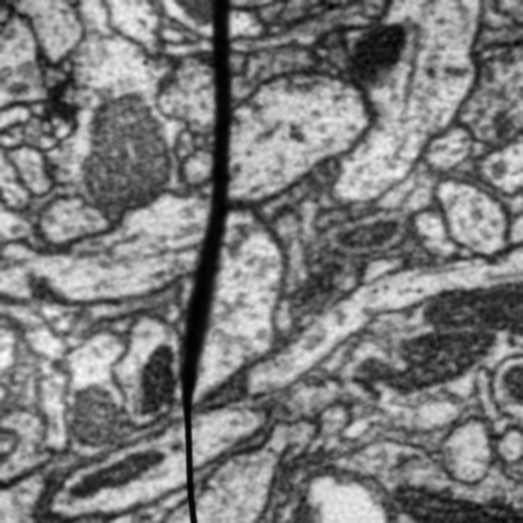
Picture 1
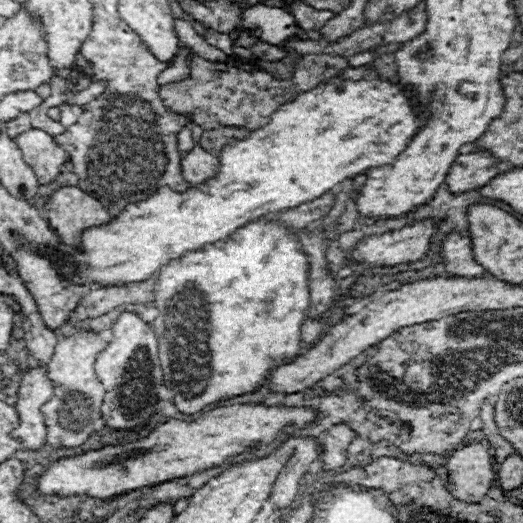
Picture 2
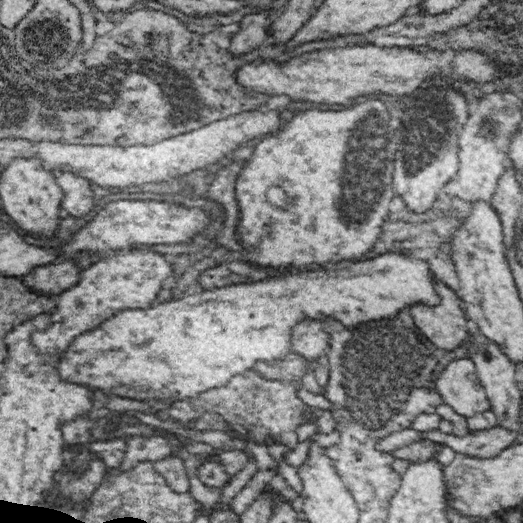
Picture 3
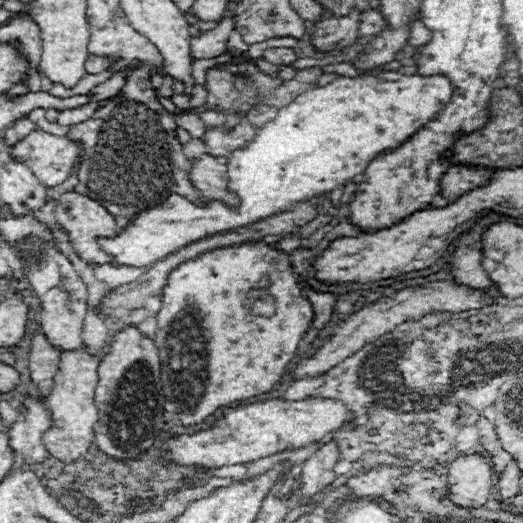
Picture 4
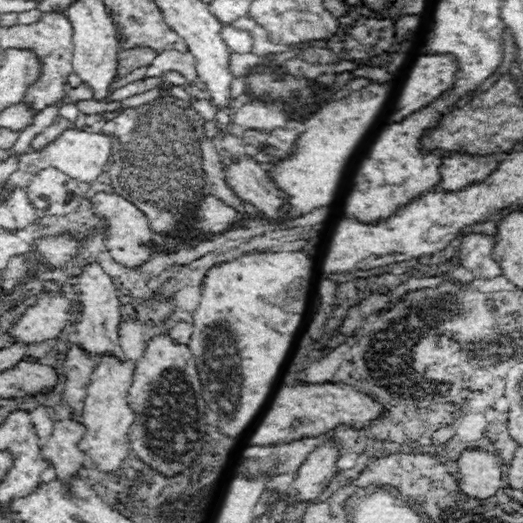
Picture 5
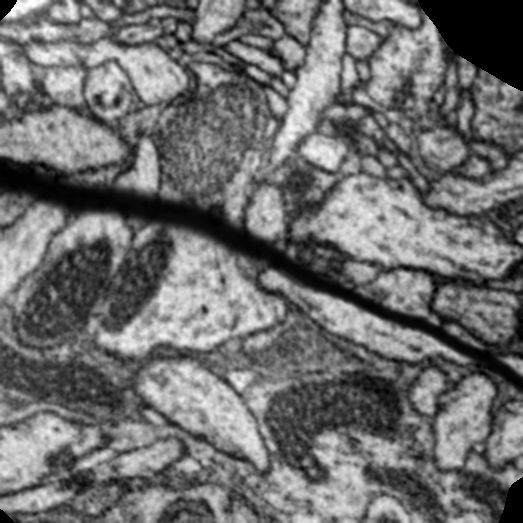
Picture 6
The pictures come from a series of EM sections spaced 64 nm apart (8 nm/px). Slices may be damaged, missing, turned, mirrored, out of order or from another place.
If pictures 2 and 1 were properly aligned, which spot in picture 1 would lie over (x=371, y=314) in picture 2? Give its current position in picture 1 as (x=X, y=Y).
(x=351, y=304)

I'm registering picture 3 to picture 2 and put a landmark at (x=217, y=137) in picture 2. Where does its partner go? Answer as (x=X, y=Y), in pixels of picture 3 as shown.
(x=290, y=369)

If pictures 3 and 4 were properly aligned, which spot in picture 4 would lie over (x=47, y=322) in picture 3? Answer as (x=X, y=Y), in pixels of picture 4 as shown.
(x=464, y=131)

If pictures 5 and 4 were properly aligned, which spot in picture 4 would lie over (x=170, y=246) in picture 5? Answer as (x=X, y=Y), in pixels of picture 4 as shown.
(x=140, y=249)

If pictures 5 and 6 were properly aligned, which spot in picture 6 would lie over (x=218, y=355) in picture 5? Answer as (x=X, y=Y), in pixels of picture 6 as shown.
(x=153, y=256)

